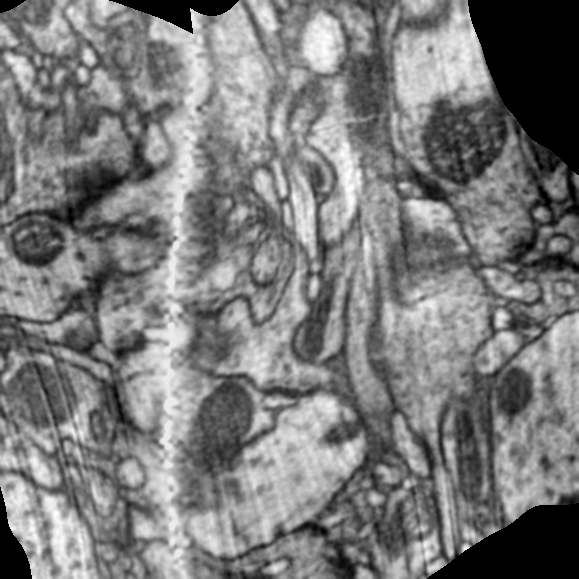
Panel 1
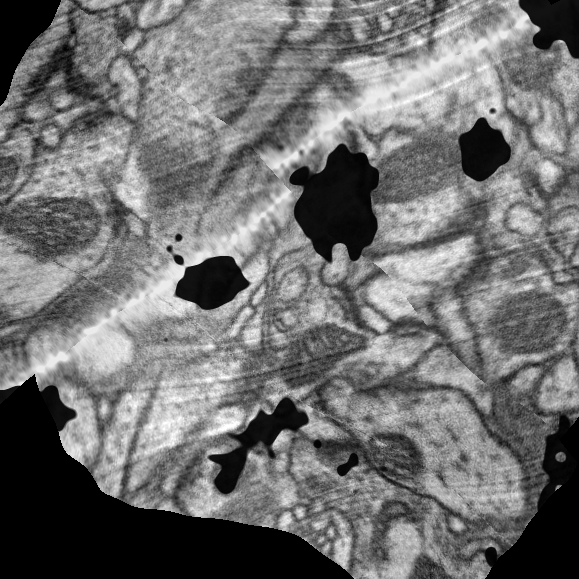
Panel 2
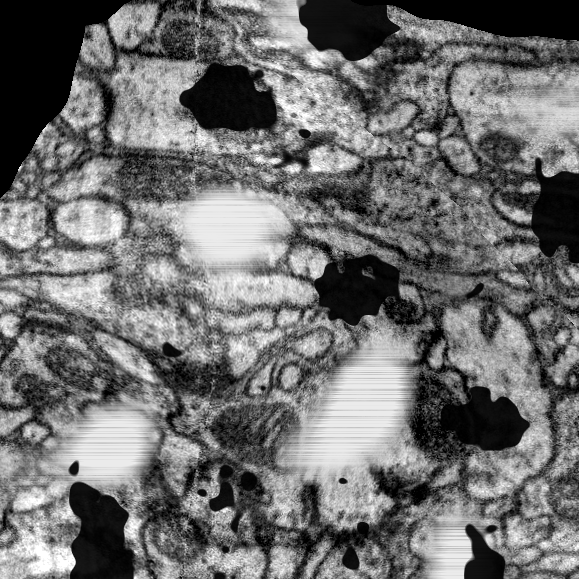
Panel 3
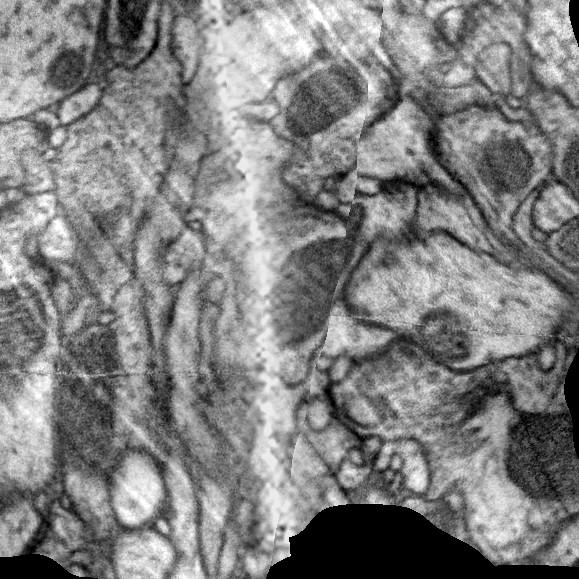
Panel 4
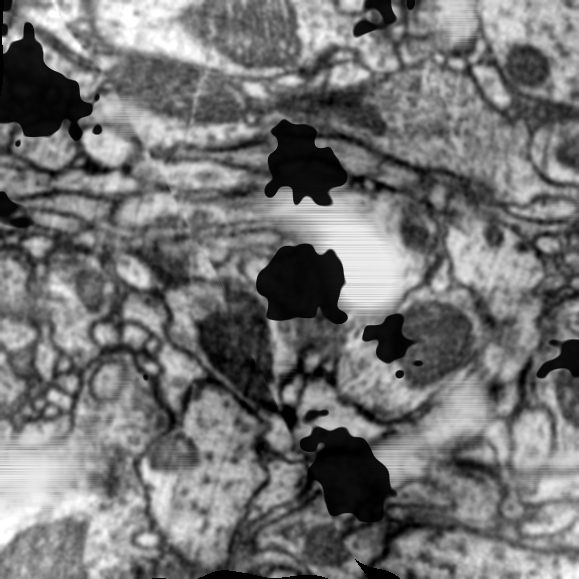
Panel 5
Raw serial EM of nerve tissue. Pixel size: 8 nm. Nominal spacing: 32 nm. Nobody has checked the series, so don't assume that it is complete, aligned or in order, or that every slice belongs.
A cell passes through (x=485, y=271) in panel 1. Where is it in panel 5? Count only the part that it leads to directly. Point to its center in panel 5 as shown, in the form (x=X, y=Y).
(x=410, y=51)

